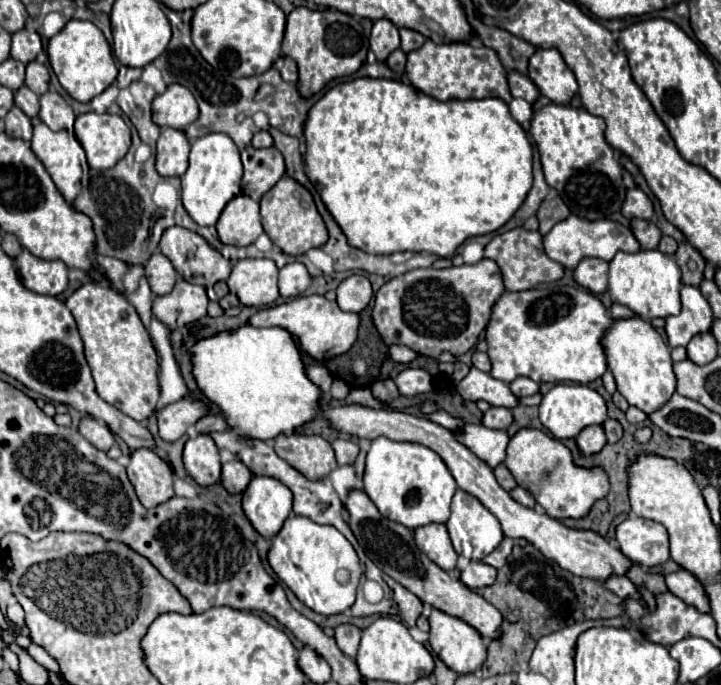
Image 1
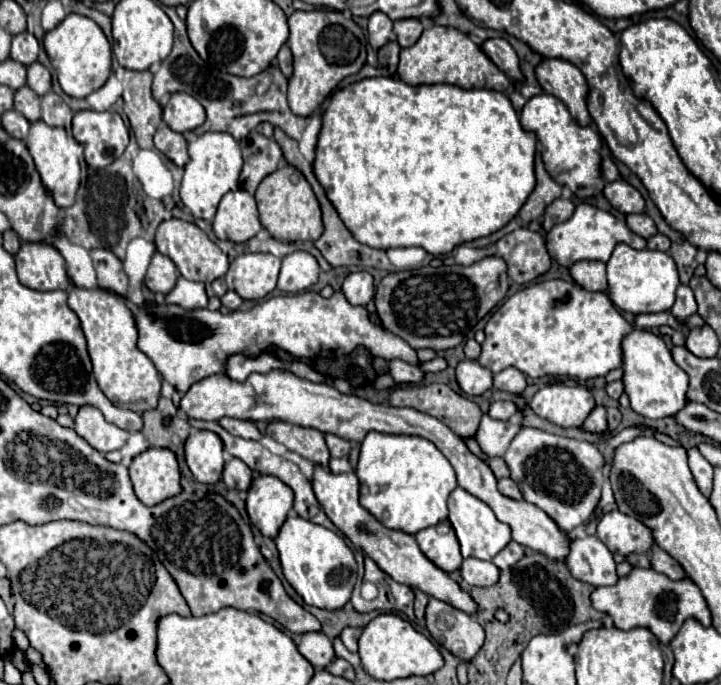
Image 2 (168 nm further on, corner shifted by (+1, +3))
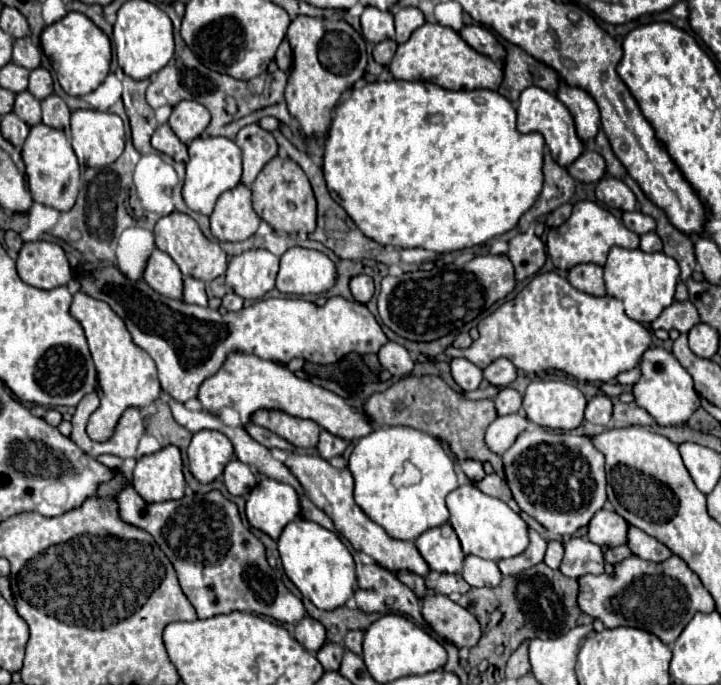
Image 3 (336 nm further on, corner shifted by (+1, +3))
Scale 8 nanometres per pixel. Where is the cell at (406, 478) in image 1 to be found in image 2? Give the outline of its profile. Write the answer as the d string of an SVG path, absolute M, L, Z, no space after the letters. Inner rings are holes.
M369 432L361 444L355 470L361 484L361 506L387 528L417 534L447 518L447 498L457 486L455 470L437 446L419 436L393 436Z

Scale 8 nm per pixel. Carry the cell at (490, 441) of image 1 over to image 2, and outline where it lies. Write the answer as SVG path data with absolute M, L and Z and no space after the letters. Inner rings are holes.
M483 414L479 430L475 434L475 440L481 446L481 452L487 454L487 460L503 456L509 448L509 442L513 436L521 430L521 424L515 420L493 420L487 414Z

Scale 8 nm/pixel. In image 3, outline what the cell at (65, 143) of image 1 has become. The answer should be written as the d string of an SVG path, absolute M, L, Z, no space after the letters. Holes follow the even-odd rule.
M70 117L67 130L55 130L55 128L45 126L45 124L33 126L25 144L23 144L23 150L21 150L21 156L25 162L25 174L27 174L27 182L29 182L29 190L31 190L33 200L39 204L45 204L49 208L55 208L59 212L67 212L73 208L77 192L83 186L77 156L71 148L71 142L65 136L65 133L71 133Z

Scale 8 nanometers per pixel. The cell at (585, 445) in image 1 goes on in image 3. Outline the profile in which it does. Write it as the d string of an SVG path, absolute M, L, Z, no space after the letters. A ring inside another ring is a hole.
M597 394L587 400L585 408L585 420L589 420L595 426L609 426L611 424L611 412L613 412L613 402L605 394Z

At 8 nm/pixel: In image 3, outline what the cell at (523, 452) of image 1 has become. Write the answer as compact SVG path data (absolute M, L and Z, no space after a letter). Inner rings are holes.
M529 426L523 434L519 434L515 444L503 454L503 466L505 466L507 484L519 508L525 514L529 514L533 520L537 520L553 536L571 536L579 528L587 526L593 514L601 510L603 504L607 502L607 492L605 492L607 478L603 468L605 458L587 436L551 434L539 426Z

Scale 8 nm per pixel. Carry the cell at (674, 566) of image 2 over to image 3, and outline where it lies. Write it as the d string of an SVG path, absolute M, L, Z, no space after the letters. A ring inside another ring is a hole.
M629 526L627 532L627 546L631 548L631 552L643 560L651 560L651 562L663 562L671 556L671 550L661 544L659 540L655 540L653 536L645 534L643 530Z

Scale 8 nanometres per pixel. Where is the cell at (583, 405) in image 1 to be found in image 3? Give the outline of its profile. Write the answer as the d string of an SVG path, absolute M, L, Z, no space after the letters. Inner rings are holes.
M561 380L531 382L523 396L527 420L553 430L579 428L583 422L585 404L587 400L581 390Z

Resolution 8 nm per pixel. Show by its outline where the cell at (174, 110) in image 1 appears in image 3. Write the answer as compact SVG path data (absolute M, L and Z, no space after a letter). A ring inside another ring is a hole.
M183 100L173 108L169 124L173 132L179 136L179 140L187 144L205 132L205 128L209 126L209 120L211 116L207 108L203 108L195 100Z

